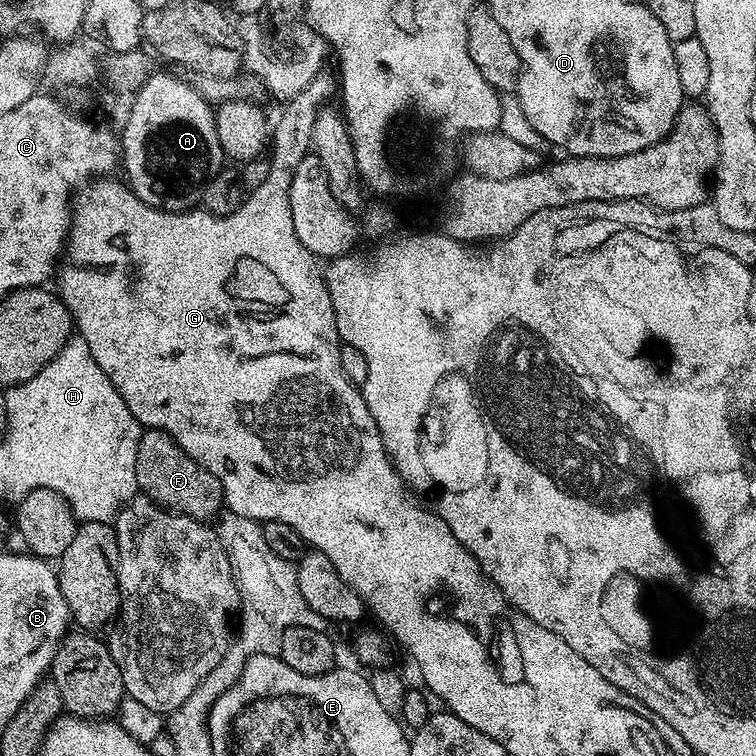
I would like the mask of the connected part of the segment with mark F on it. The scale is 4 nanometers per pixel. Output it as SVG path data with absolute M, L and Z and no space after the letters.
M157 428L141 431L136 459L136 487L152 503L159 504L177 516L189 516L208 522L225 507L220 480L198 462L194 462L194 458L186 455L176 441Z

